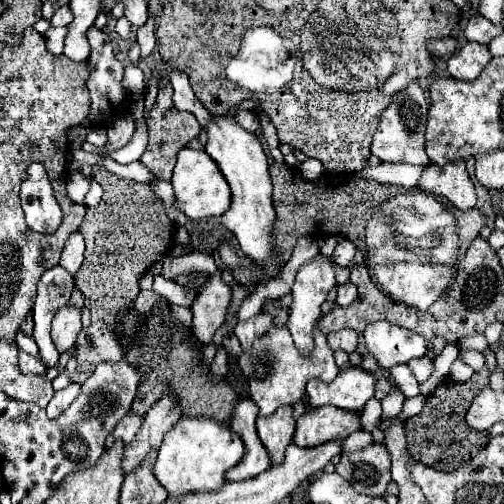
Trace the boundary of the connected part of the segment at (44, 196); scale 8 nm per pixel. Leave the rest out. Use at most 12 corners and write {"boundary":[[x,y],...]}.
{"boundary":[[42,164],[28,166],[20,190],[26,224],[52,234],[62,208]]}

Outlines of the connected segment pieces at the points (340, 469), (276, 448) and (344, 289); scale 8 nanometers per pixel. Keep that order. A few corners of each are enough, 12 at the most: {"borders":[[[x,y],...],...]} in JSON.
{"borders":[[[382,444],[342,452],[336,472],[366,496],[384,496],[390,454]],[[292,406],[256,420],[274,466],[284,460],[296,420]],[[354,284],[338,286],[338,306],[348,306],[356,300]]]}

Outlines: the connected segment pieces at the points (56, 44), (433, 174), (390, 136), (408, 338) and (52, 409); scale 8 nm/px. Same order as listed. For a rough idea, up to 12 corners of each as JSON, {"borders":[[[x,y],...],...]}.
{"borders":[[[66,26],[48,28],[44,38],[52,54],[62,54]],[[464,160],[428,164],[416,188],[460,210],[476,204]],[[418,82],[382,112],[372,154],[428,164],[426,96]],[[372,322],[364,342],[380,368],[426,356],[422,334]],[[80,384],[54,392],[46,406],[50,418],[58,416],[80,394]]]}

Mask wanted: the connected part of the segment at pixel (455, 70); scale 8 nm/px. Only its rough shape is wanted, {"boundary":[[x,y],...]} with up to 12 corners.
{"boundary":[[466,42],[448,60],[458,80],[474,80],[490,62],[488,46]]}

